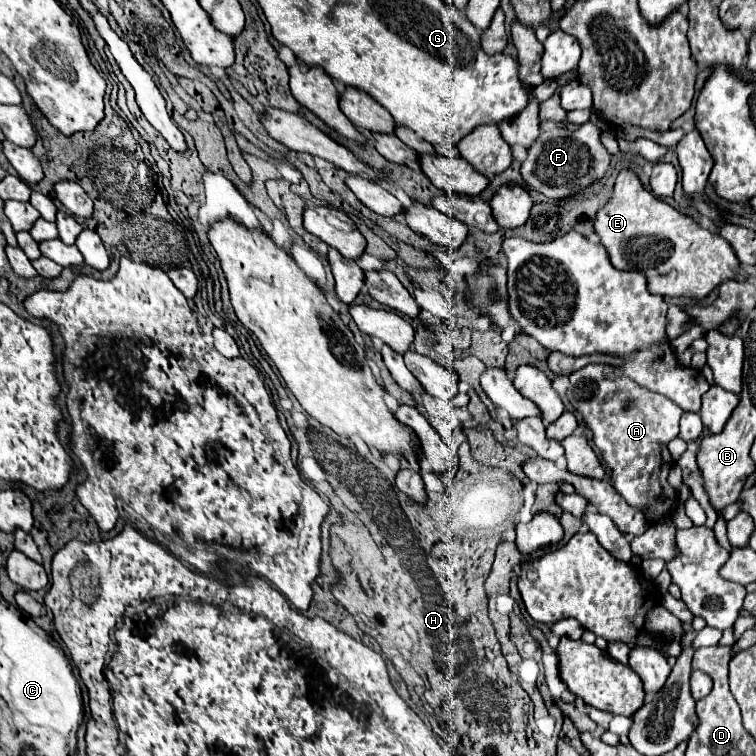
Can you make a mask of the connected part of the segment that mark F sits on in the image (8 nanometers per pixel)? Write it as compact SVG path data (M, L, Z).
M544 120L542 132L538 140L528 148L528 158L524 160L520 172L526 186L544 194L546 198L560 200L600 180L608 166L610 166L610 154L602 146L600 130L594 124L586 122L572 132L566 128L566 120L562 122Z

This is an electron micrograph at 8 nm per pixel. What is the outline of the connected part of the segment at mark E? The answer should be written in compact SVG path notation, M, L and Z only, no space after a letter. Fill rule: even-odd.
M628 168L620 170L612 196L596 212L594 230L608 252L610 264L626 272L642 270L648 280L650 294L702 298L722 280L748 278L748 274L740 268L734 250L726 244L726 240L722 240L722 236L706 232L694 218L678 212L668 202L658 200Z

